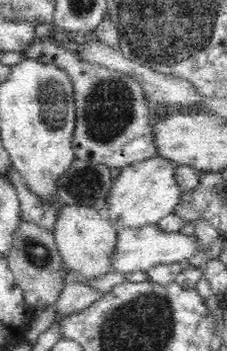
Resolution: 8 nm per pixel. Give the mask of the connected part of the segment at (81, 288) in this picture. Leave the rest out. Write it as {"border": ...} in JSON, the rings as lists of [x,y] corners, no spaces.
{"border":[[[81,279],[75,280],[65,286],[55,306],[59,312],[68,316],[73,312],[80,312],[82,309],[89,307],[103,295],[103,291],[93,288],[88,282]]]}

